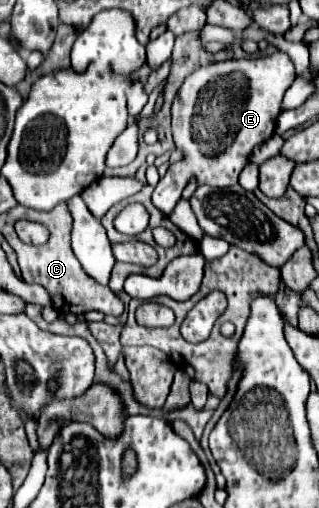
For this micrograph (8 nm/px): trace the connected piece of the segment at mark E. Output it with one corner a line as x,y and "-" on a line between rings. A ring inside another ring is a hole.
273,52
263,58
225,60
187,76
171,108
173,138
177,148
183,148
185,158
183,162
171,164
167,174
159,180
153,190
153,204
169,214
191,176
195,176
199,184
219,188
237,184
249,152
273,136
283,94
293,80
295,68
285,52

